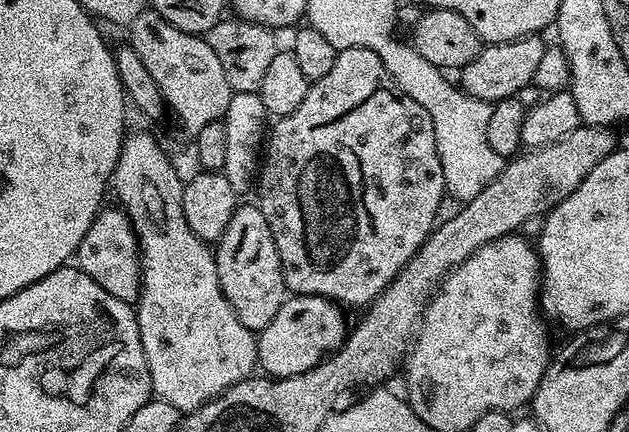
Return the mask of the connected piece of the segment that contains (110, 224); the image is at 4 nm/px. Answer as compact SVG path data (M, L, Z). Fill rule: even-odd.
M102 207L91 222L91 230L87 230L83 242L79 242L77 247L75 264L95 282L99 282L107 294L115 294L115 298L133 304L141 295L141 253L129 217L120 207L112 207Z

